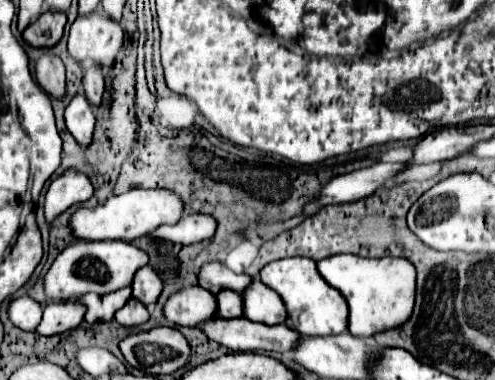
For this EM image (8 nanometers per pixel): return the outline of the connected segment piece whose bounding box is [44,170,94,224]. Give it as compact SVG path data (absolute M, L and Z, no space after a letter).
M76 170L64 172L60 178L56 178L48 192L44 202L44 216L46 222L52 224L62 212L66 212L70 206L90 200L94 194L94 188L88 180L88 176L82 176Z

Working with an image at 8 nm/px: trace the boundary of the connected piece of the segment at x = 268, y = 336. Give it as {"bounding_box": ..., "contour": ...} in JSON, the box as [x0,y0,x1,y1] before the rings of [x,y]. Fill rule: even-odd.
{"bounding_box":[200,318,300,352],"contour":[[[248,318],[210,320],[200,326],[210,340],[234,350],[234,352],[280,352],[292,350],[292,344],[300,340],[298,332],[292,332],[286,324],[268,326],[252,322]]]}

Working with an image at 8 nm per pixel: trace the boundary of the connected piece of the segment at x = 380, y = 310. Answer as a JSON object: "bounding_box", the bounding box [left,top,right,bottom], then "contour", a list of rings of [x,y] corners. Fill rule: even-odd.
{"bounding_box":[318,254,416,338],"contour":[[[336,254],[318,262],[322,278],[336,288],[350,308],[350,332],[372,338],[376,332],[400,328],[412,316],[416,298],[416,268],[404,258],[362,258],[354,254]]]}

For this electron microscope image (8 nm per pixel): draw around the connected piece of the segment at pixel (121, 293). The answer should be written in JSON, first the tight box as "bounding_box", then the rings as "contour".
{"bounding_box":[80,288,132,324],"contour":[[[122,288],[118,292],[110,292],[104,296],[98,294],[86,294],[80,300],[86,304],[88,312],[86,312],[86,322],[94,324],[94,322],[108,322],[114,318],[114,314],[128,302],[128,298],[132,296],[130,288]]]}

